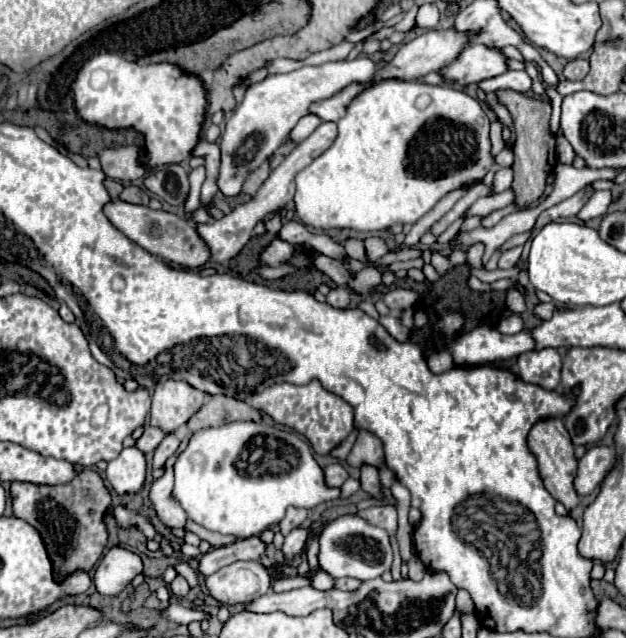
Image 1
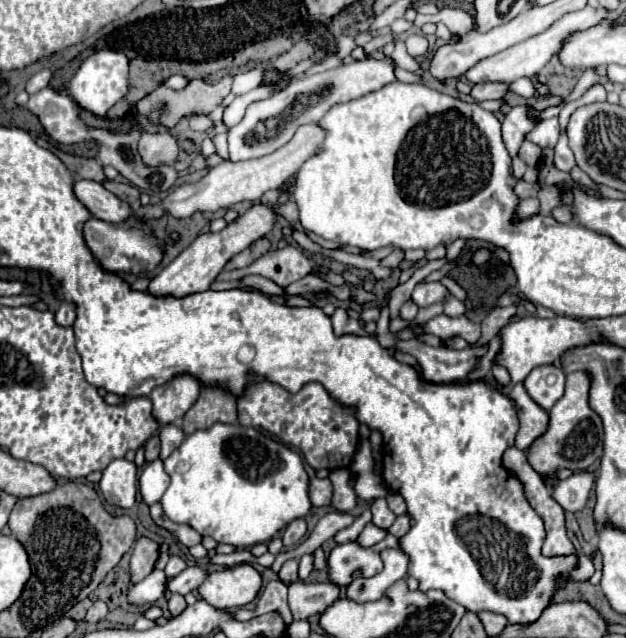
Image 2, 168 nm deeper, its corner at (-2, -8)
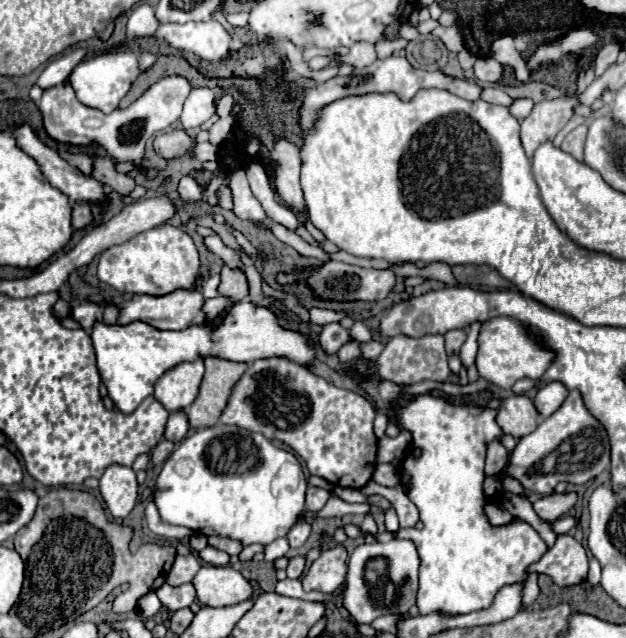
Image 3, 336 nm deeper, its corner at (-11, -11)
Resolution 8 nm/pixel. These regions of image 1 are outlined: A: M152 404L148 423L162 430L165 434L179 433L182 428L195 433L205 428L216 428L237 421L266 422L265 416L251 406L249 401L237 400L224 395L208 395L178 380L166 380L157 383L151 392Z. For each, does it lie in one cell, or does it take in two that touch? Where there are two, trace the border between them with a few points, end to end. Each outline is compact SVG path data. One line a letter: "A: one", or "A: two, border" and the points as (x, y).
A: two, border (209, 396), (185, 425), (185, 428)

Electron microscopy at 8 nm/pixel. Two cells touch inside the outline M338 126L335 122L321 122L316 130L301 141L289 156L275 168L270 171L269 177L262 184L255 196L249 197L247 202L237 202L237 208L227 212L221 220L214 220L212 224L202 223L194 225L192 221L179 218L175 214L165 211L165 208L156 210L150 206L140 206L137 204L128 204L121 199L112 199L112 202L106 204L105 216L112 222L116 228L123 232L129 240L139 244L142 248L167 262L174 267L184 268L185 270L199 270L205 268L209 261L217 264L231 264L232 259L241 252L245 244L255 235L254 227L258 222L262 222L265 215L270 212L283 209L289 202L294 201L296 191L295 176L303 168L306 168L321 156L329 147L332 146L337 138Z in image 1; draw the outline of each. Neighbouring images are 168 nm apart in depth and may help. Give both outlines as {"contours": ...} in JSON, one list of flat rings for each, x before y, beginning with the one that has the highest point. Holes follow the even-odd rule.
{"contours":[[[322,121,316,130,305,140,301,141,275,170,270,171,269,177,260,186,257,194,249,197,249,201,245,203,237,202,237,208,231,214,230,211,227,212,227,215,221,218,221,220,214,220,212,224,199,223,196,225,199,236,205,240,207,246,209,246,209,250,211,250,211,263,214,262,221,265,231,264,232,259,241,252,245,244,255,235,254,227,256,224,262,222,268,213,278,211,279,208,283,209,289,202,294,201,296,191,295,176,301,169,309,166,315,158,321,156,323,152,332,146,335,138,337,138,337,133,337,123]],[[112,199,111,203,106,204,104,213,109,221,129,240,174,267,197,271,200,268,205,268,211,261,211,250,205,240,199,236,196,225,192,221,166,212,164,207,156,210,151,209,150,206,128,204,121,199]]]}

